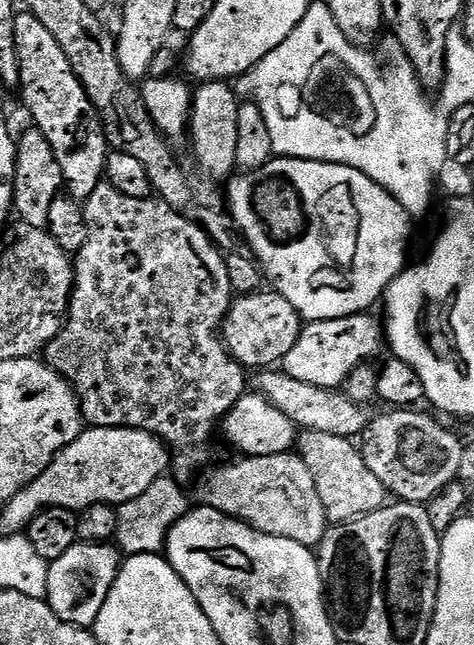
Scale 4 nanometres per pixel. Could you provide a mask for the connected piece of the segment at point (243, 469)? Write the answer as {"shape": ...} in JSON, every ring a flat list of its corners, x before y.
{"shape":[[292,452,240,458,237,464,216,468,209,476,201,478,196,496,203,507,225,512,262,534,286,538,310,549,324,541,324,533,330,527,318,490,314,490,314,478,310,478,310,470,306,470,306,462]]}

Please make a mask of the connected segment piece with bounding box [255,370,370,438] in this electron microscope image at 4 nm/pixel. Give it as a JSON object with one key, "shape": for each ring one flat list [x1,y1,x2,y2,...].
{"shape":[[264,370,257,376,260,377,256,380,255,391,268,400,270,406,282,410,282,414,286,414,286,418,290,418,297,429,356,438,368,426,369,409,365,405,356,404,343,391,298,382,297,379,285,375,282,370]]}

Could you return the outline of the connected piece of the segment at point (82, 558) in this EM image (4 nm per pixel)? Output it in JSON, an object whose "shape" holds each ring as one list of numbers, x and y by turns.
{"shape":[[77,542,73,548,66,550,66,554,62,554,62,558,49,563,48,605,62,622,91,629,98,618,98,610,102,610,102,602,106,602,110,586,116,581,121,563,121,553,111,543]]}

